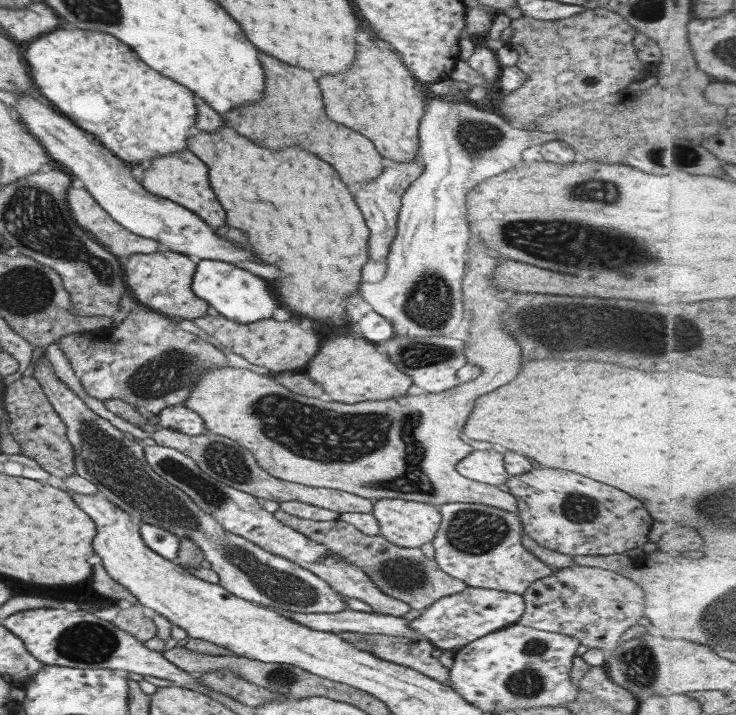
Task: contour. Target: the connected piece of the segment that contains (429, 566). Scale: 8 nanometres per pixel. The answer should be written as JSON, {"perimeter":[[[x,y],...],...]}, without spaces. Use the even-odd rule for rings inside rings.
{"perimeter":[[[278,509],[274,515],[282,524],[305,534],[318,544],[327,546],[339,559],[343,558],[346,562],[354,563],[365,571],[382,593],[402,600],[411,609],[424,612],[438,599],[459,594],[467,587],[464,581],[446,574],[435,559],[426,557],[420,547],[404,548],[392,544],[380,534],[368,536],[355,526],[339,519],[331,521],[304,520],[292,516],[282,509]]]}

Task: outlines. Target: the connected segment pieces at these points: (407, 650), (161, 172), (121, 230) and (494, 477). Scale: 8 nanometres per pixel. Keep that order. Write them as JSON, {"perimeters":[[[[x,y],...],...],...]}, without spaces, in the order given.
{"perimeters":[[[[362,634],[361,640],[356,642],[356,646],[360,650],[370,651],[374,656],[381,660],[392,662],[400,666],[406,666],[425,674],[427,677],[433,678],[438,682],[449,686],[449,671],[439,662],[438,659],[432,657],[432,651],[435,646],[426,638],[412,639],[404,637],[386,636],[382,634]]],[[[174,152],[172,154],[166,154],[164,156],[155,157],[151,161],[150,166],[145,165],[144,174],[141,185],[150,190],[152,194],[167,198],[168,200],[178,202],[180,206],[185,206],[188,210],[192,210],[194,214],[197,214],[208,222],[210,226],[224,226],[224,218],[226,218],[226,212],[224,208],[218,204],[210,184],[208,184],[208,168],[206,164],[196,158],[193,152]]],[[[70,187],[67,190],[74,220],[88,234],[92,232],[94,238],[106,246],[116,256],[130,256],[130,254],[150,254],[158,250],[158,242],[150,238],[140,238],[136,234],[130,234],[124,226],[118,226],[116,222],[95,200],[94,197],[83,188]]],[[[495,448],[473,450],[458,462],[457,471],[470,480],[492,486],[505,484],[510,477],[505,469],[503,454]]]]}

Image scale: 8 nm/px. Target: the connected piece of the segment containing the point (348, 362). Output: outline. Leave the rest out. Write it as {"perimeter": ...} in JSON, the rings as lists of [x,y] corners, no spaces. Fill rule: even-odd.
{"perimeter":[[[334,336],[324,342],[320,352],[305,367],[306,375],[322,386],[324,397],[344,404],[386,400],[406,396],[412,379],[389,359],[377,344],[363,336]]]}

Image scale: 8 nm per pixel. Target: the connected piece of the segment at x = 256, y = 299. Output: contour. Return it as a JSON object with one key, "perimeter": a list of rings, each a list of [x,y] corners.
{"perimeter":[[[196,260],[196,263],[198,268],[194,274],[194,282],[192,282],[194,294],[205,300],[212,308],[216,308],[228,320],[248,324],[248,322],[270,318],[274,314],[274,310],[278,308],[278,302],[276,302],[272,288],[262,278],[254,276],[252,272],[236,268],[226,262]]]}

